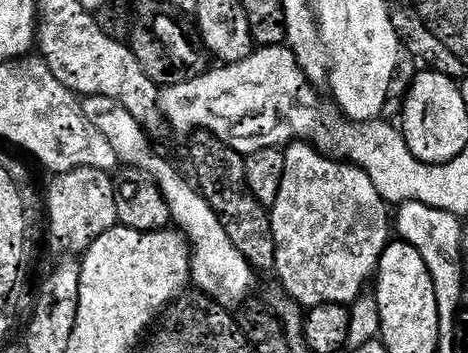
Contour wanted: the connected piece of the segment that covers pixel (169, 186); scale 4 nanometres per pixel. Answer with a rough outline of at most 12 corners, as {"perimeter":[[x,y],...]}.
{"perimeter":[[106,95],[86,119],[117,162],[150,174],[192,251],[191,284],[224,309],[257,274],[218,215],[148,143],[144,126]]}

